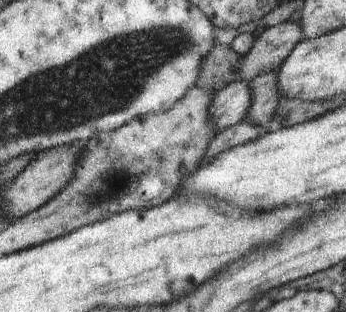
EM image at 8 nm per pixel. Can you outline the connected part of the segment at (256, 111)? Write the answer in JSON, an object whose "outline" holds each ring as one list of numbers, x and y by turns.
{"outline":[[275,71,261,73,260,76,248,80,248,87,252,93,252,101,245,120,258,127,268,128,283,96,278,87,278,74]]}

